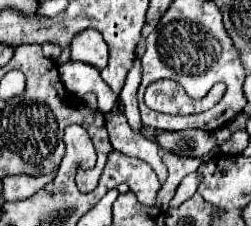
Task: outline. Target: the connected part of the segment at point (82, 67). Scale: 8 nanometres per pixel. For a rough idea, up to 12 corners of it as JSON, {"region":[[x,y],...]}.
{"region":[[81,61],[59,65],[69,93],[93,91],[100,111],[111,112],[117,95],[97,69]]}

